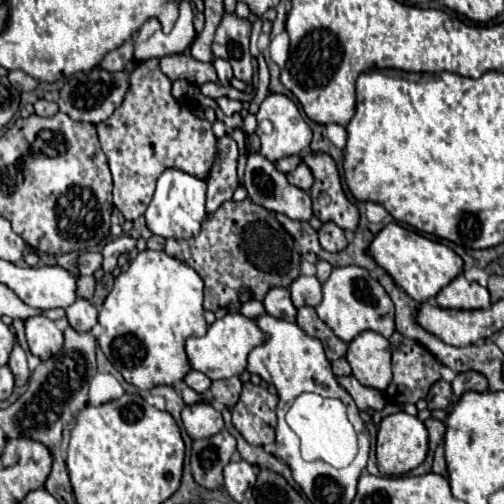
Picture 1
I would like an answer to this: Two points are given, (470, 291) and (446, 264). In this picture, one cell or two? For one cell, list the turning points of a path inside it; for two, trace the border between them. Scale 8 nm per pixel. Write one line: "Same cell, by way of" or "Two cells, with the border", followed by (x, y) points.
Two cells, with the border (433, 300), (443, 287), (446, 287), (457, 275), (463, 272)

